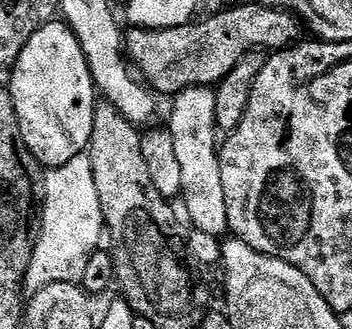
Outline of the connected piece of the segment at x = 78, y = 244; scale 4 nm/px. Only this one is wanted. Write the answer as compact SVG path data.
M88 154L76 155L67 165L46 170L43 175L43 202L41 205L41 233L31 257L31 265L25 274L24 290L32 293L56 283L80 284L88 272L88 262L102 246L101 231L106 230L103 209L99 205L99 189L95 189L95 177Z

